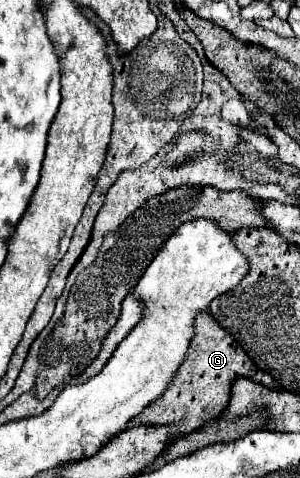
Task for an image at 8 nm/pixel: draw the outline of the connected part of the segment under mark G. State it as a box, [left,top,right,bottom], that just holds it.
[127,311,269,439]

